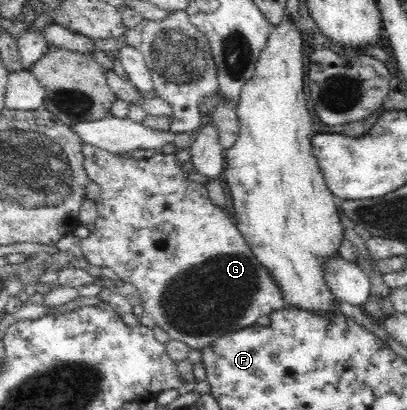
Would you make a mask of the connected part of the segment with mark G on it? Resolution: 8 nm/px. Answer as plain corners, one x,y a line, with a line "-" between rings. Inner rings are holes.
89,143
82,145
84,151
84,170
88,178
99,186
99,201
97,202
98,217
95,222
95,231
86,239
80,240
79,244
84,257
89,261
90,266
110,267
119,277
119,280
133,283
142,295
142,306
144,313
149,315
158,327
161,327
168,333
169,338
184,342
190,349
199,349
209,346
223,335
234,333
251,327
256,324
256,319
262,315
270,316
279,309
286,308
281,289
277,287
274,277
269,275
268,270
252,255
252,250
246,244
246,240
236,225
232,223
228,213
224,208
218,207
212,203
209,198
209,191
205,184
194,182
187,178
188,173
184,173
179,166
179,160
175,153
165,155
163,152
152,155
150,159
133,159
132,157
114,156
108,151

